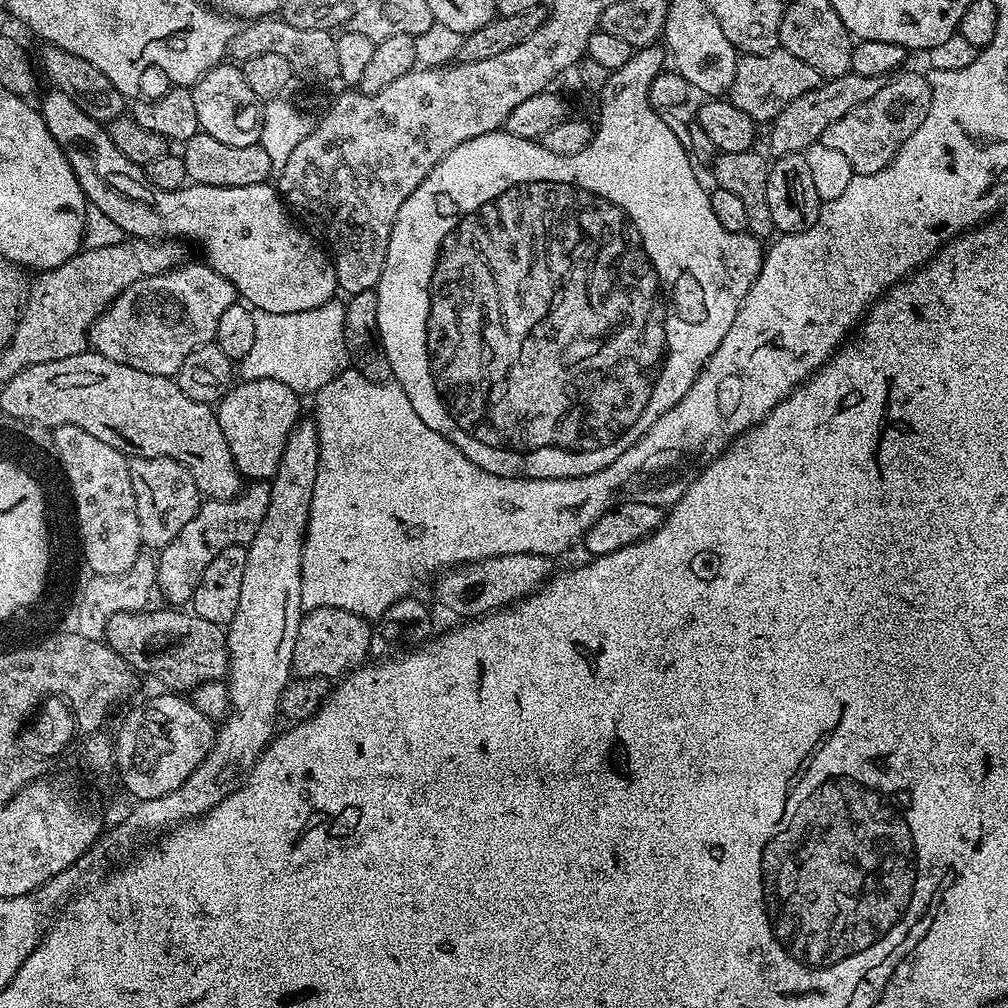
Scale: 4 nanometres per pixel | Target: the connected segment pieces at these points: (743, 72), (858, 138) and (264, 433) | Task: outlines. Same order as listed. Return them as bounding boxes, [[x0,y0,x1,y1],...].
[[730,50,822,122],[819,71,932,176],[218,380,301,482]]

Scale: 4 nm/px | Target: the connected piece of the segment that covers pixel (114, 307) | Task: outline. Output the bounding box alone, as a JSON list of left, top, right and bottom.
[88,262,238,377]

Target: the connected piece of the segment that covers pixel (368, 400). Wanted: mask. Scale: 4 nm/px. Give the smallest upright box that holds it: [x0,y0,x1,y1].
[302,367,617,622]

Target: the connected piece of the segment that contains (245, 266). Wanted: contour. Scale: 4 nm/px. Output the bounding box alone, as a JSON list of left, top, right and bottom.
[38,90,337,314]

